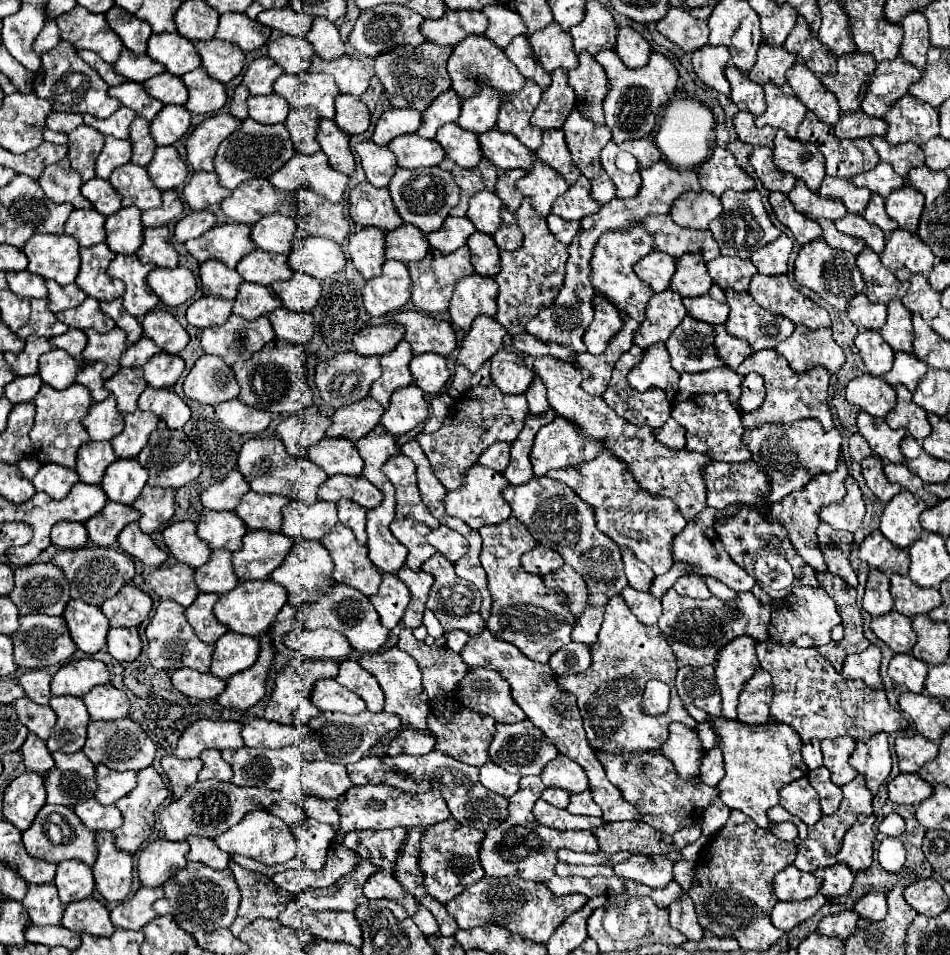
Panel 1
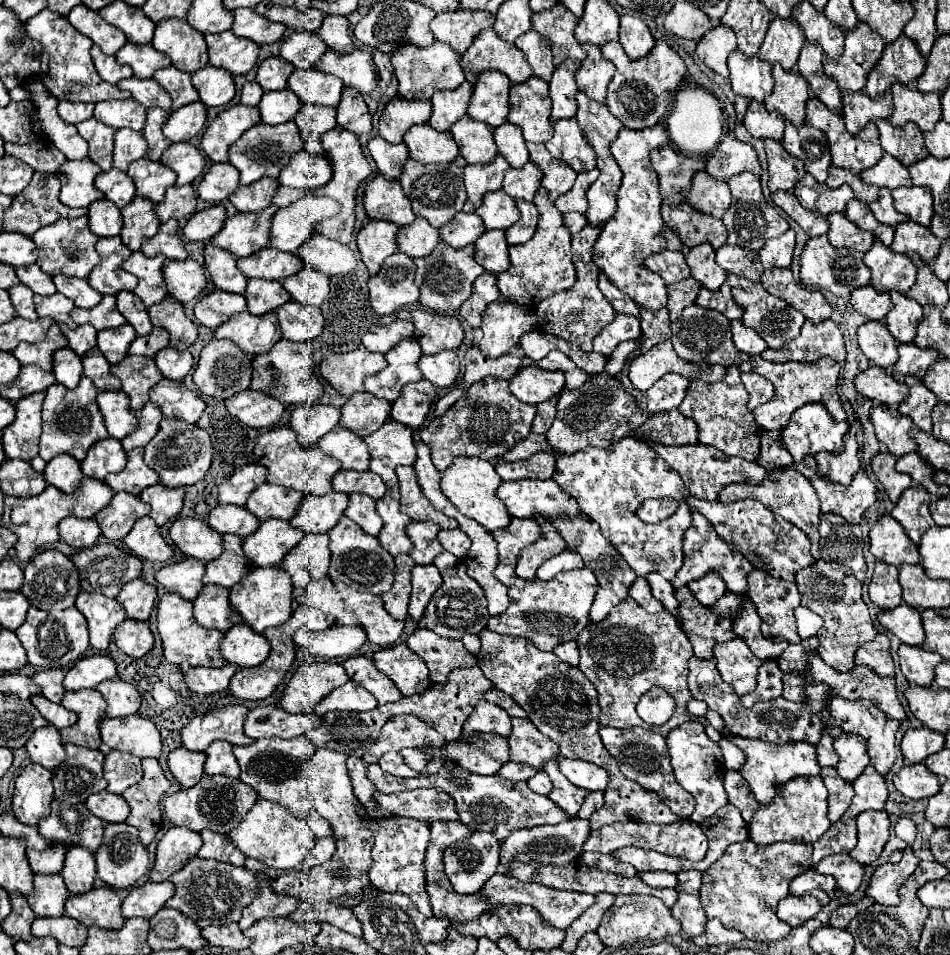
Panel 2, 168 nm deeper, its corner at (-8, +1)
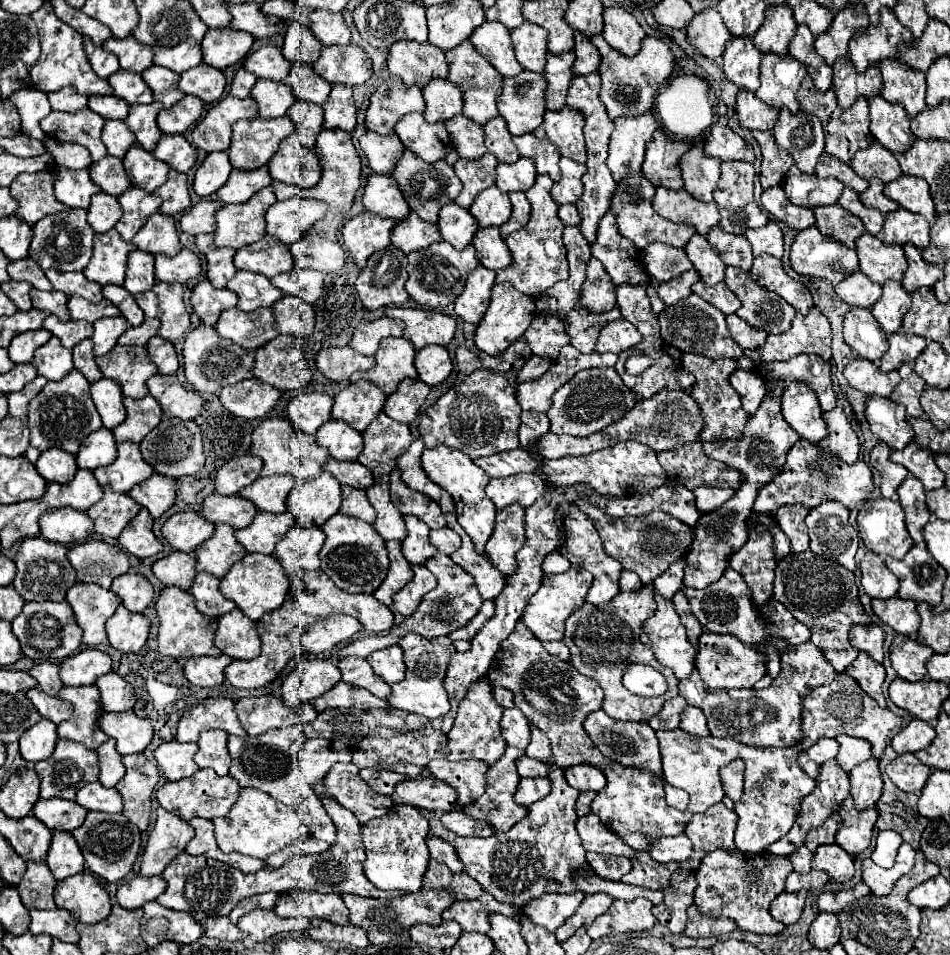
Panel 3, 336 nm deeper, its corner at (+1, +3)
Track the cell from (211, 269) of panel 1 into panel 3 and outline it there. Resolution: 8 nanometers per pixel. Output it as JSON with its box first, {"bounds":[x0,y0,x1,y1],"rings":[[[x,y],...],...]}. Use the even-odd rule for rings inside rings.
{"bounds":[196,234,236,288],"rings":[[[212,234],[196,236],[196,246],[206,256],[206,262],[208,262],[208,270],[206,270],[208,280],[216,288],[226,288],[228,280],[236,274],[236,266],[232,262],[234,250],[230,250],[230,248],[218,248],[214,244],[214,236]]]}

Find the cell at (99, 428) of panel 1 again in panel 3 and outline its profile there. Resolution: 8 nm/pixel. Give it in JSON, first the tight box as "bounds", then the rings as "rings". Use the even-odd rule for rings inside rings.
{"bounds":[90,378,126,430],"rings":[[[110,378],[92,382],[90,394],[92,394],[96,410],[108,430],[114,430],[116,426],[120,426],[124,422],[126,410],[122,404],[122,390],[120,390],[118,382],[114,382]]]}

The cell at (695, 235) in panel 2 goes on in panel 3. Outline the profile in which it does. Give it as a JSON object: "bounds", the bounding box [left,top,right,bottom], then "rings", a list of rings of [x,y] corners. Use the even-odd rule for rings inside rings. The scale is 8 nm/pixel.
{"bounds":[652,188,720,234],"rings":[[[656,188],[652,198],[652,206],[656,214],[666,220],[694,226],[698,234],[708,234],[714,226],[720,224],[720,214],[716,202],[700,202],[692,198],[684,188],[682,190],[668,190]]]}

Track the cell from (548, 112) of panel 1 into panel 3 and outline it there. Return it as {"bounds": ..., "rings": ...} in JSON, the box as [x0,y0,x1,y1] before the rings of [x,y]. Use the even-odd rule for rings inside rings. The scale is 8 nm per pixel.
{"bounds":[544,52,574,110],"rings":[[[562,52],[562,54],[548,54],[548,64],[544,78],[548,82],[546,88],[546,110],[562,110],[566,106],[566,94],[572,80],[572,64],[574,64],[574,52]]]}

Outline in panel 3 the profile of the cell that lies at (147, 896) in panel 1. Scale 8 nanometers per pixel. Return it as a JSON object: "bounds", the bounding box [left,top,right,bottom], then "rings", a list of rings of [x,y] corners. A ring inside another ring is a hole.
{"bounds":[116,876,166,910],"rings":[[[136,876],[118,888],[116,900],[122,908],[136,910],[142,908],[146,902],[156,900],[164,890],[166,890],[166,880],[162,876],[154,876],[154,878]]]}

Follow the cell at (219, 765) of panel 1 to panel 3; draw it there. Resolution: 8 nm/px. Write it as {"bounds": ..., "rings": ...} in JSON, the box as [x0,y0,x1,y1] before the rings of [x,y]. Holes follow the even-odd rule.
{"bounds":[194,730,230,776],"rings":[[[208,730],[200,734],[198,740],[198,754],[194,762],[200,768],[214,768],[216,774],[226,776],[230,768],[230,754],[226,748],[226,738],[228,734],[222,730]]]}

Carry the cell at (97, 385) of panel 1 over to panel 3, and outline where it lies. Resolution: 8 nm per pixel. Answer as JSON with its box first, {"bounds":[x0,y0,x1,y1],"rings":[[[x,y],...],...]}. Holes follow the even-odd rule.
{"bounds":[72,340,102,382],"rings":[[[92,340],[78,342],[78,346],[74,346],[72,354],[74,354],[74,368],[80,370],[88,378],[88,382],[96,382],[96,380],[102,378],[102,372],[98,370],[98,366],[94,362]]]}

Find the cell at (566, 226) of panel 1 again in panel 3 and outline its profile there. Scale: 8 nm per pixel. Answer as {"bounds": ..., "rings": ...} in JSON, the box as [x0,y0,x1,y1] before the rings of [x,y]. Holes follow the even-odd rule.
{"bounds":[558,204,580,226],"rings":[[[574,204],[560,206],[558,216],[560,216],[560,220],[562,220],[566,226],[578,226],[578,224],[580,224],[580,214],[578,214],[578,210],[576,210]]]}

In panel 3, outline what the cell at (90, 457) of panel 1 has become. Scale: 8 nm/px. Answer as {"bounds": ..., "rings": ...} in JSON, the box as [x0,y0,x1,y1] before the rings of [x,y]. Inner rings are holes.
{"bounds":[76,428,116,470],"rings":[[[100,428],[84,438],[80,452],[76,456],[78,468],[96,470],[100,466],[110,466],[116,460],[116,442],[108,428]]]}

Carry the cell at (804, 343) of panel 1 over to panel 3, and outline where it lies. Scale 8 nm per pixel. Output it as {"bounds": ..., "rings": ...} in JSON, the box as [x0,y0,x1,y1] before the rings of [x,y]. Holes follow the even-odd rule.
{"bounds":[744,308,832,362],"rings":[[[812,308],[810,314],[796,314],[792,320],[792,328],[782,334],[770,334],[762,348],[744,350],[748,358],[754,362],[774,362],[774,360],[790,360],[796,354],[816,354],[824,360],[832,358],[830,350],[830,322],[818,310]]]}

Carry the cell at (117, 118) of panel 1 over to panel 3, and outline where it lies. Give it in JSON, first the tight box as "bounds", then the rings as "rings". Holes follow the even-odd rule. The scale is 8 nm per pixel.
{"bounds":[88,96,130,120],"rings":[[[90,96],[88,108],[100,114],[104,120],[126,120],[130,106],[116,96]]]}

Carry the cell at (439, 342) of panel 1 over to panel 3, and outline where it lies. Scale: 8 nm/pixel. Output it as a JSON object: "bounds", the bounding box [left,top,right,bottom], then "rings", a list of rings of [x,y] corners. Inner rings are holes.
{"bounds":[386,308,456,350],"rings":[[[386,308],[386,316],[398,318],[406,324],[404,338],[408,338],[416,350],[428,344],[446,346],[456,330],[456,320],[440,310],[424,310],[424,308]]]}

